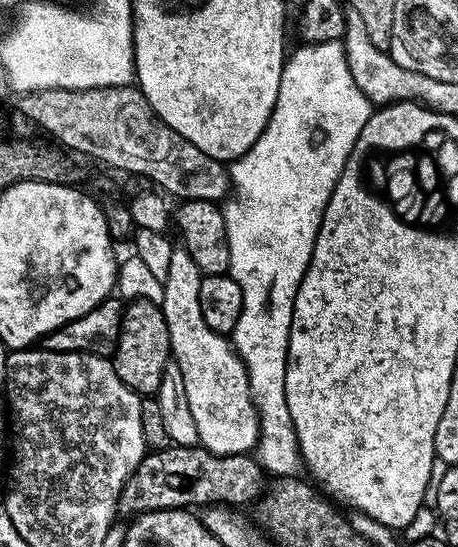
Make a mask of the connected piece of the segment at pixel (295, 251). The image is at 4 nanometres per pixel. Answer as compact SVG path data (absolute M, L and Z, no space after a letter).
M343 41L304 44L302 48L303 90L299 93L299 105L292 107L292 117L271 117L257 143L253 143L245 155L230 162L233 196L222 206L231 256L229 276L240 285L243 300L240 317L229 337L247 369L249 391L259 412L259 442L255 444L253 456L263 472L272 478L293 477L301 469L299 440L289 415L289 403L285 399L285 371L293 303L301 279L311 262L317 231L321 227L325 207L333 195L333 187L373 112L371 100L361 95L361 87L357 87L357 83L353 83L353 75L349 75Z

